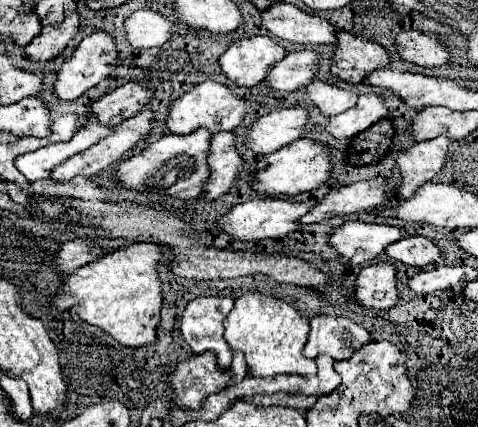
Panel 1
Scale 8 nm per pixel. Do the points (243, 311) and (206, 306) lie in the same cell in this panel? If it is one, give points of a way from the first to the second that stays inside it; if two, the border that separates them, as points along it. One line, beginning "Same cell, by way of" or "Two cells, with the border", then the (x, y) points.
Two cells, with the border (233, 350), (227, 344), (224, 337), (225, 329), (223, 322), (228, 313), (232, 311), (235, 300)

